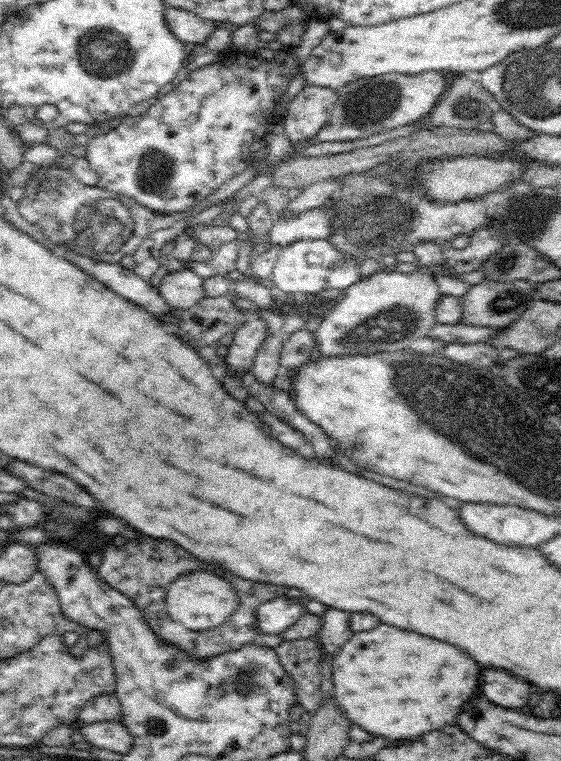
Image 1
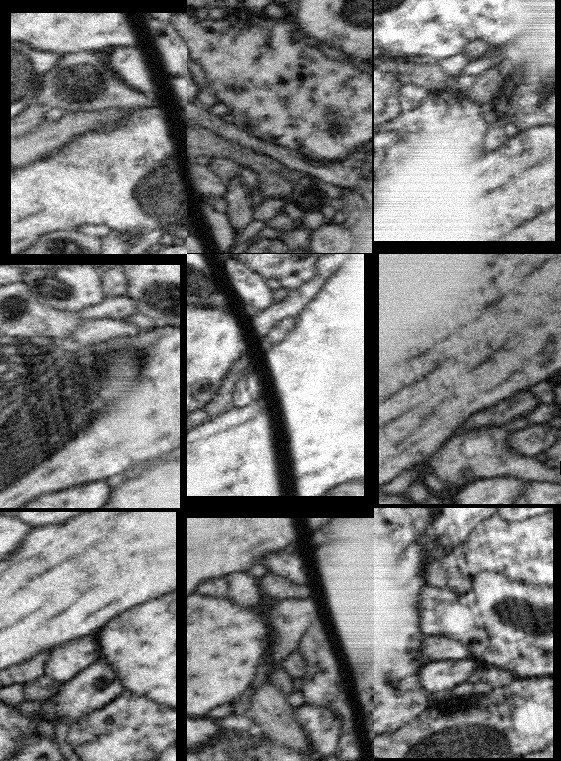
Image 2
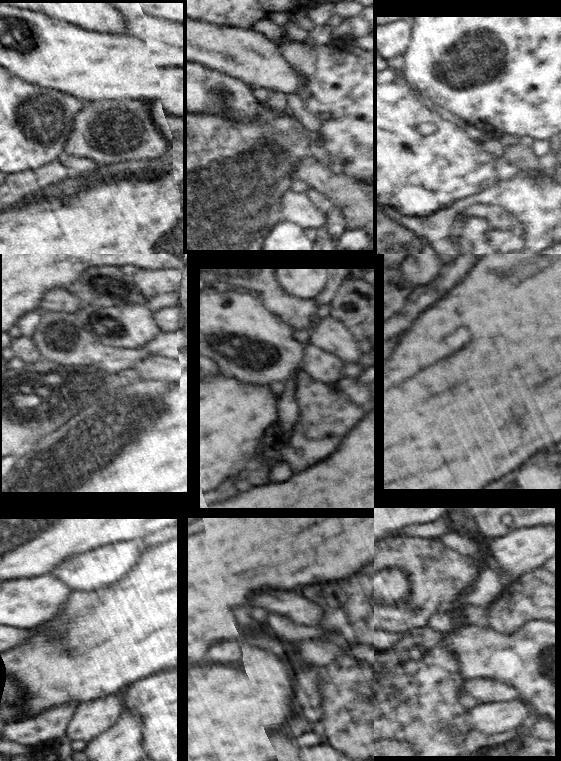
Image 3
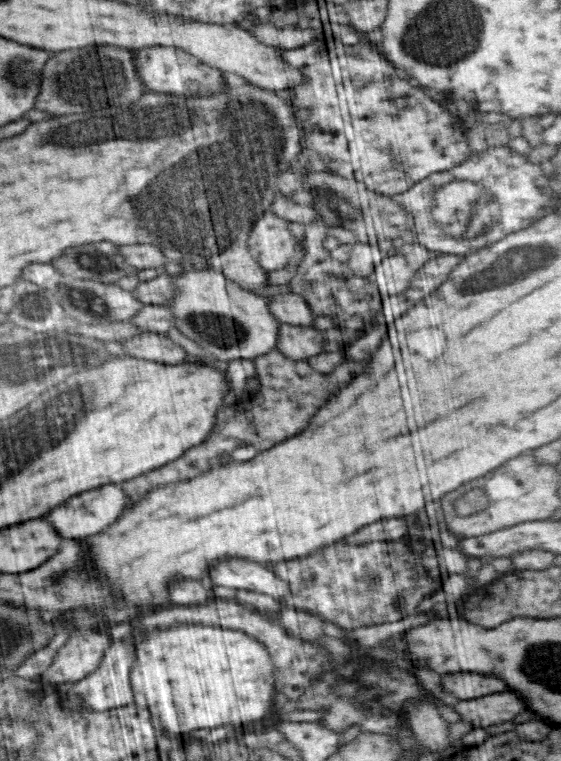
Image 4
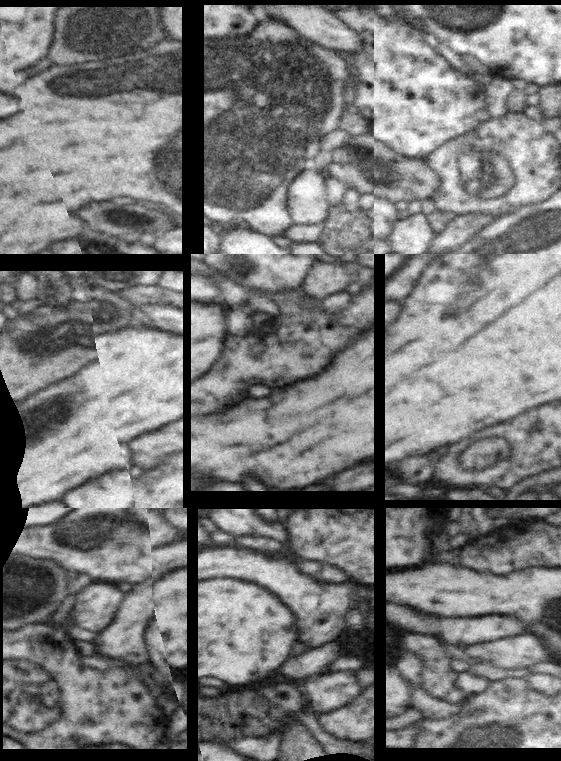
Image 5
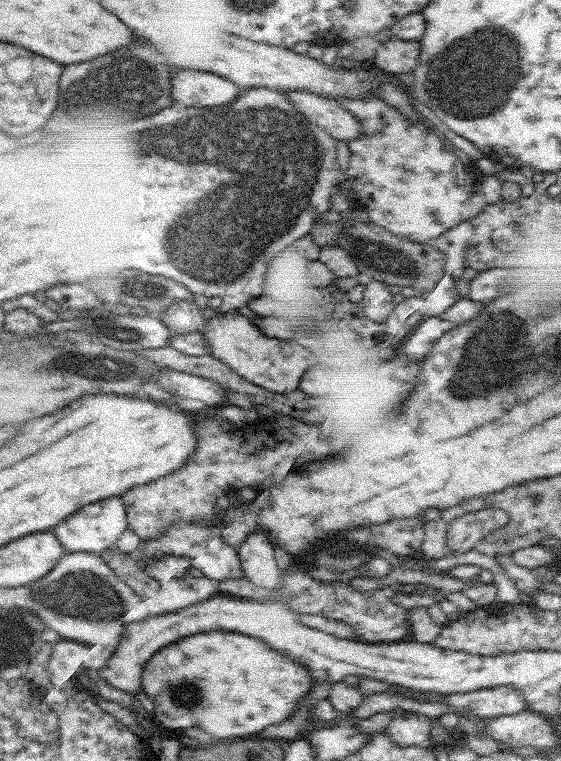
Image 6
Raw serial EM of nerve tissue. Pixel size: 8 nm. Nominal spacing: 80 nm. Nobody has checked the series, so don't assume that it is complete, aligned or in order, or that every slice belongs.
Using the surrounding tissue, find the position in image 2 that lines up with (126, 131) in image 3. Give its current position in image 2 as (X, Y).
(91, 81)

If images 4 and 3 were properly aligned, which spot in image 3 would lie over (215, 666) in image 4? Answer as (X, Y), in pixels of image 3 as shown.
(248, 720)

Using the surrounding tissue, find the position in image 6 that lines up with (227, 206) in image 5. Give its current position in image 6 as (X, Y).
(205, 279)

